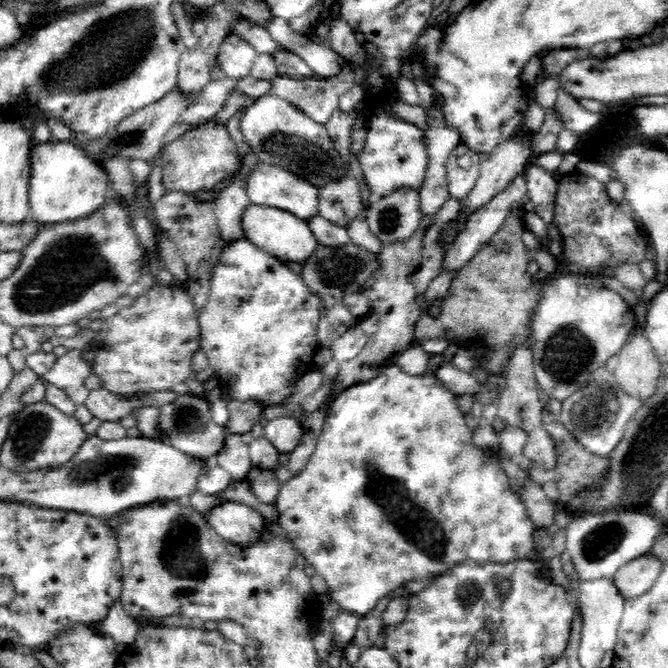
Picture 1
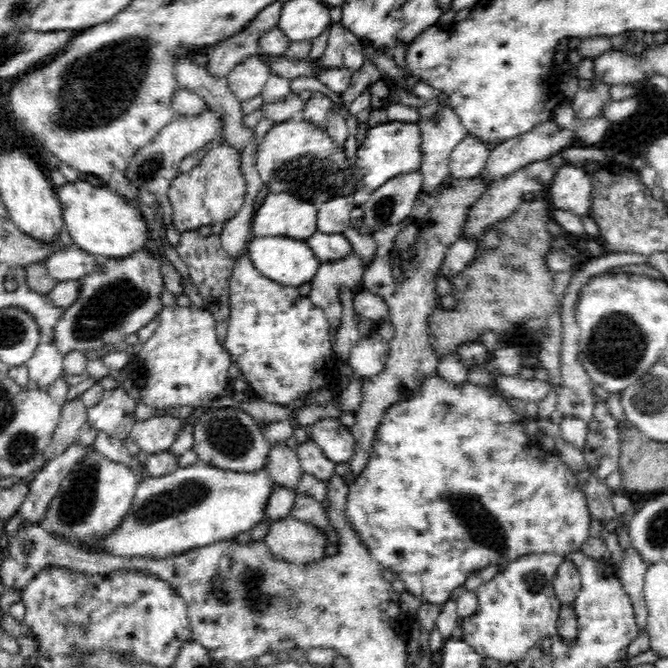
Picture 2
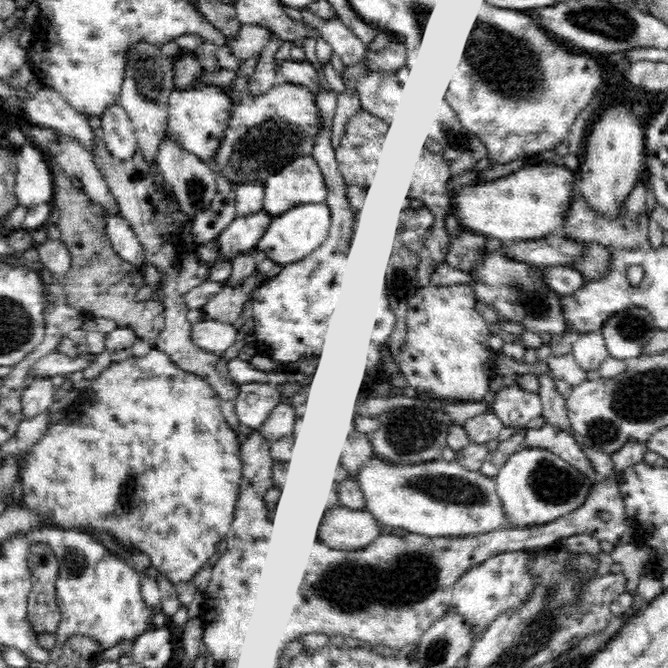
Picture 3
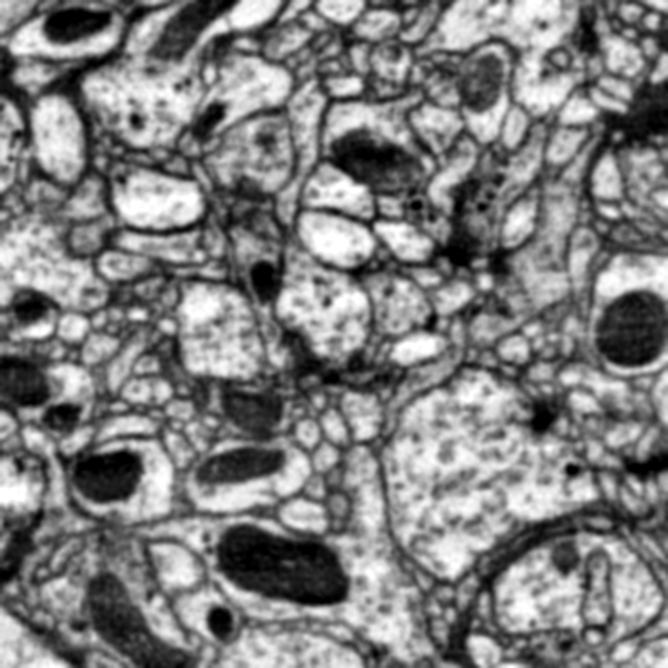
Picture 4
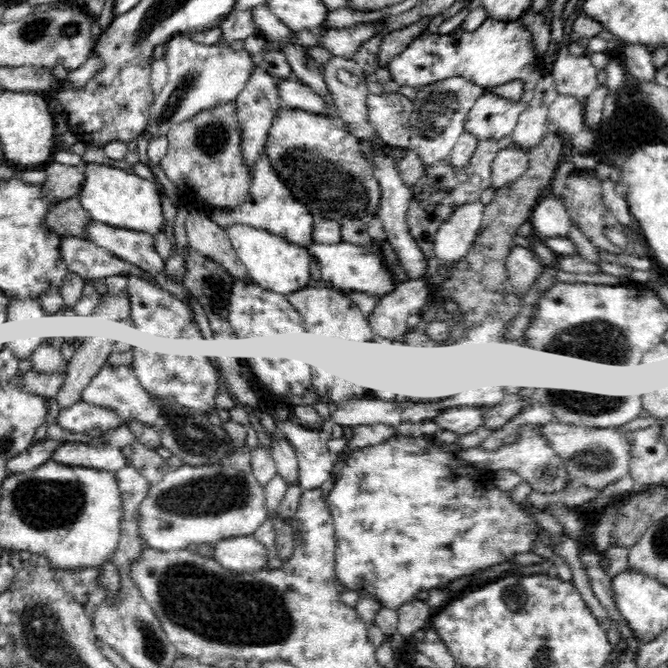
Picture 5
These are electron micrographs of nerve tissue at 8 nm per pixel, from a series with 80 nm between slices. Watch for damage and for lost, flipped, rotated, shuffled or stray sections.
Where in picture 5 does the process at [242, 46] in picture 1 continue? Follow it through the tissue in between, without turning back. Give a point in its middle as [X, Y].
[238, 26]

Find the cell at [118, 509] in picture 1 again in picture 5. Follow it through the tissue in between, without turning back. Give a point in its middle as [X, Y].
[195, 504]

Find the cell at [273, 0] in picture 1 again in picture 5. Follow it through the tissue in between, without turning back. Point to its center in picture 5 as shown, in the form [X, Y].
[303, 10]

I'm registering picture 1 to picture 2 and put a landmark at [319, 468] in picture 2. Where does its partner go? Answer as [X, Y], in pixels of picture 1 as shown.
[265, 453]

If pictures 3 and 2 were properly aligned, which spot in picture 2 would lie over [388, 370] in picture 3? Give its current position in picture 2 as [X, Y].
[240, 376]

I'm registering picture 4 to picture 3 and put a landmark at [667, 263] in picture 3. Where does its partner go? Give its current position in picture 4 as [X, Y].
[0, 245]

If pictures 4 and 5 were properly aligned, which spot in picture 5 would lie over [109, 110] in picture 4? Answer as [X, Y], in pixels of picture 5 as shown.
[73, 116]

